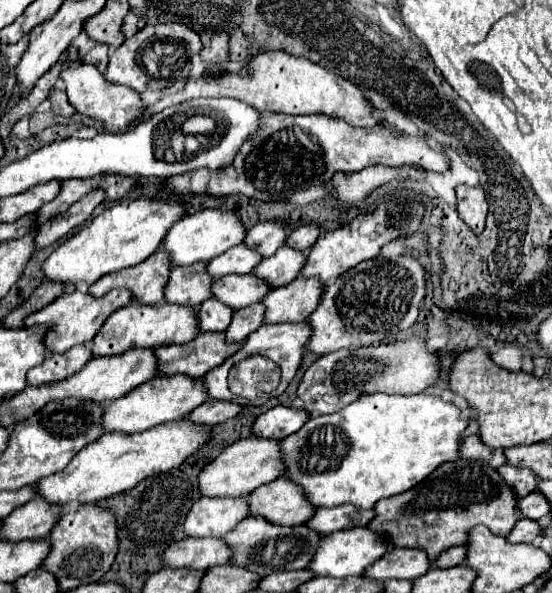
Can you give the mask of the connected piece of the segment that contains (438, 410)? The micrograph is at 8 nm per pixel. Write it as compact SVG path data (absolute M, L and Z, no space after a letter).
M363 395L359 401L339 409L337 413L311 417L305 427L281 441L283 461L287 463L285 477L299 483L305 489L307 499L317 507L351 503L359 509L373 509L379 499L409 491L429 477L439 465L457 461L459 445L467 425L469 417L463 417L459 407L445 403L435 395Z

